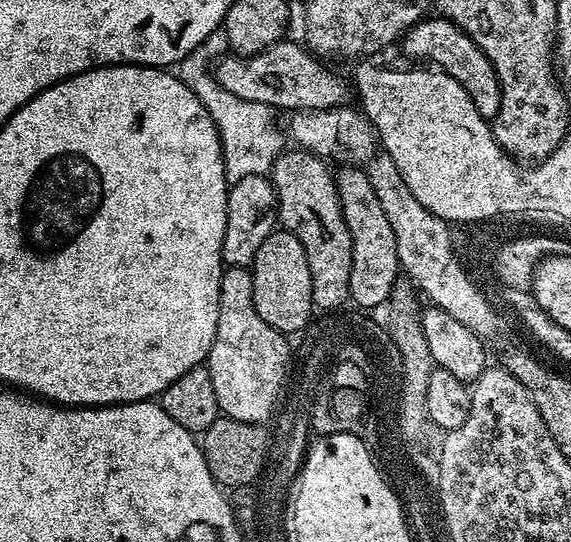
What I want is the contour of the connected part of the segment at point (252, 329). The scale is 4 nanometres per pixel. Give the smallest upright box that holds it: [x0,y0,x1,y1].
[205,267,293,420]

